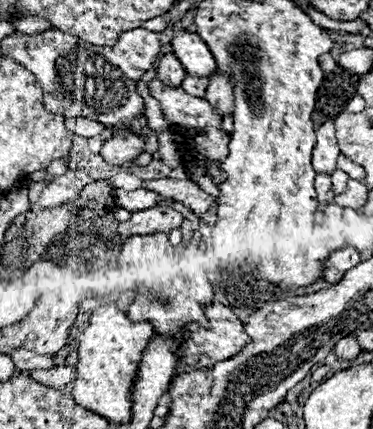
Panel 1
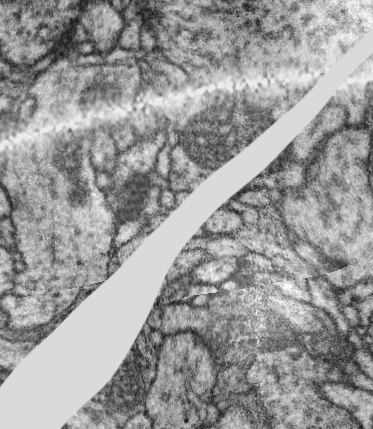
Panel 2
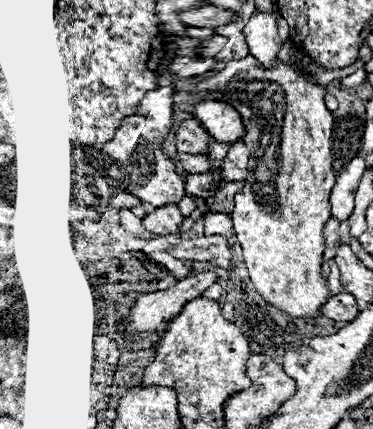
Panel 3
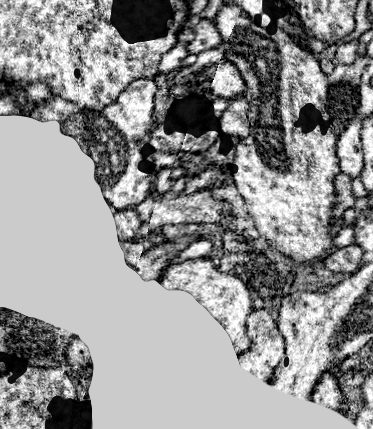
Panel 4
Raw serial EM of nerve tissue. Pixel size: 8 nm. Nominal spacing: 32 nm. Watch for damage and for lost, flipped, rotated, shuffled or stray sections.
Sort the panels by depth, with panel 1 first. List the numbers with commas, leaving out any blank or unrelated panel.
1, 2, 3, 4

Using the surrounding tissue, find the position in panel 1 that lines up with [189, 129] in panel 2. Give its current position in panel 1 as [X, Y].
[126, 78]

